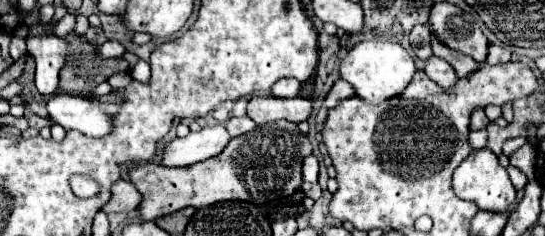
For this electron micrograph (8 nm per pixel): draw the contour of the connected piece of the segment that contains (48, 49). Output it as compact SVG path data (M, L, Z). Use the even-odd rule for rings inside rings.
M54 35L32 36L26 39L26 47L36 63L35 86L42 95L49 96L58 87L58 73L64 65L68 43Z

